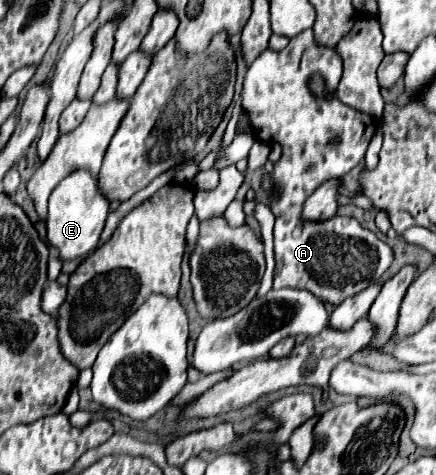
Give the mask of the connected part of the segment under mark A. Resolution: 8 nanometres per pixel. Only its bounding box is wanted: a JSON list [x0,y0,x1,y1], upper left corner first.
[243,30,395,304]

